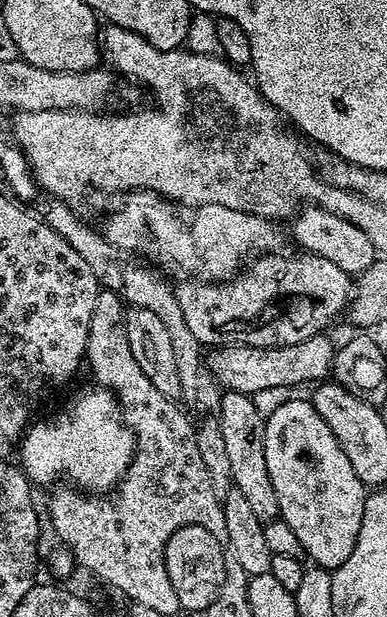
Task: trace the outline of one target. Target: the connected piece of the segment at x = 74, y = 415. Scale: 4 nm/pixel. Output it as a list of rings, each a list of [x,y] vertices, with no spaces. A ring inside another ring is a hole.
[[[90,387],[84,392],[77,393],[56,416],[51,416],[48,420],[36,419],[23,433],[22,441],[17,448],[17,456],[23,459],[21,467],[32,485],[51,483],[54,485],[56,483],[54,480],[58,476],[64,476],[67,479],[64,481],[83,490],[107,490],[103,488],[114,489],[126,476],[131,459],[135,456],[135,436],[123,421],[115,397],[106,388]]]

